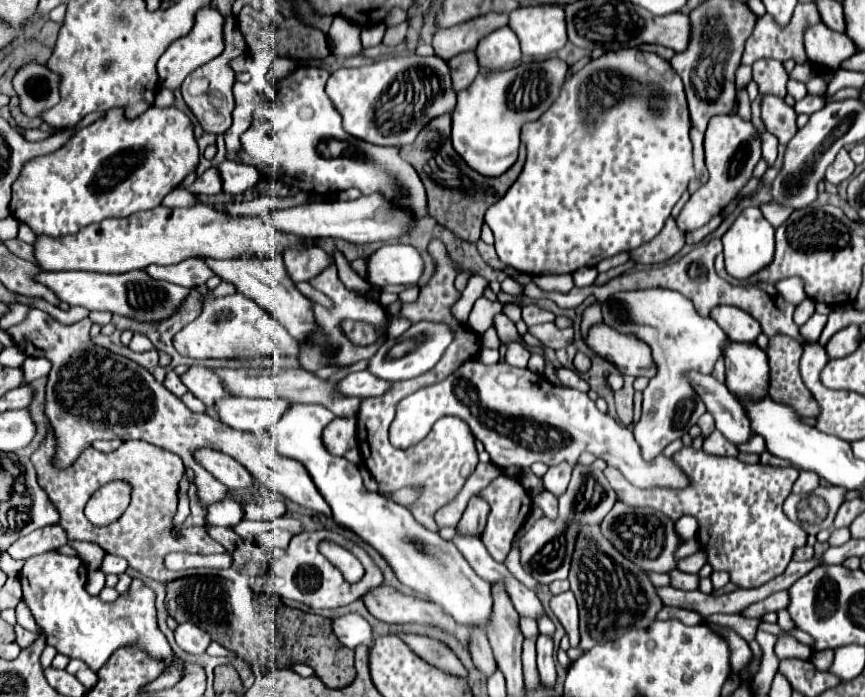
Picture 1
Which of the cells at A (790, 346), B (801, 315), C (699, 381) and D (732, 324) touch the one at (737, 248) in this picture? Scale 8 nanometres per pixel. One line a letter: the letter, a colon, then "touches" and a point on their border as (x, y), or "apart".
A: apart
B: apart
C: apart
D: apart

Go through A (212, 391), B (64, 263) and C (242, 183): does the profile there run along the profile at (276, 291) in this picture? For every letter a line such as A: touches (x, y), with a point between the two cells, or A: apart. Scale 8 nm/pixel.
A: apart
B: touches (241, 256)
C: apart

